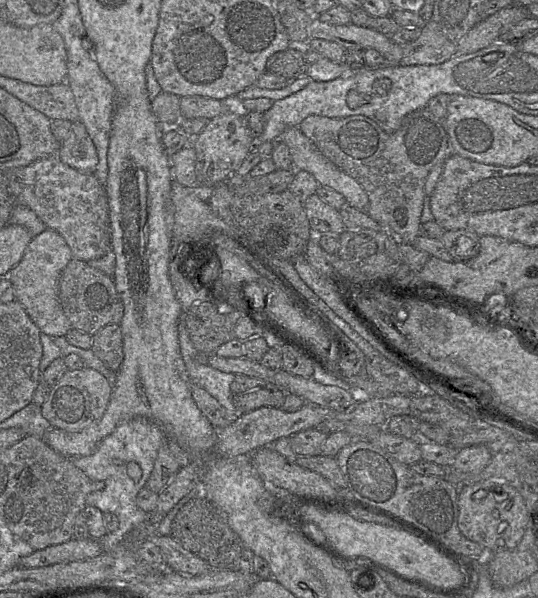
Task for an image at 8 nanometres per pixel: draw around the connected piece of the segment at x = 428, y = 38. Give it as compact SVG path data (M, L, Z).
M432 21L421 28L420 36L401 44L403 57L400 66L441 64L457 54L457 43L447 39Z

